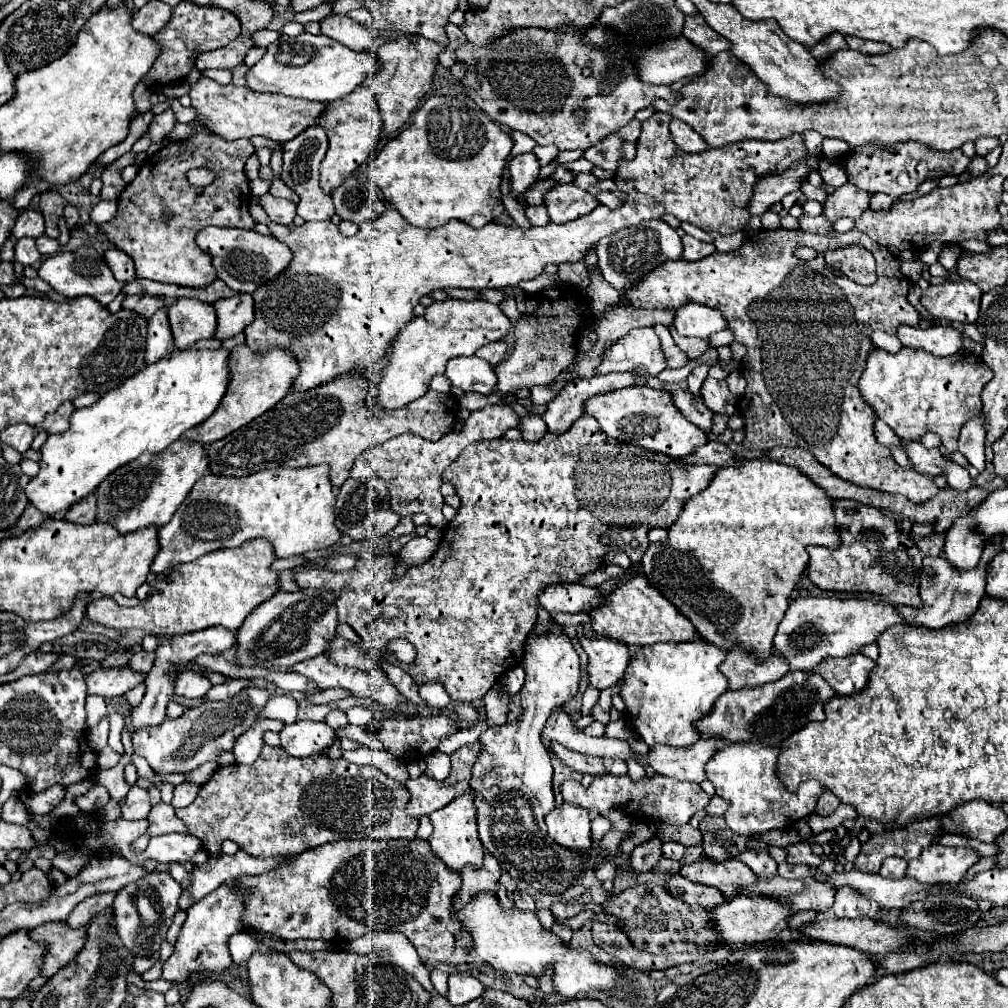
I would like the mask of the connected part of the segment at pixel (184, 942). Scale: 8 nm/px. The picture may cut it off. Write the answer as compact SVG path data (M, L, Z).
M222 884L214 892L206 894L200 902L188 908L188 918L180 930L172 956L166 960L162 978L170 982L184 982L192 972L220 972L226 970L232 962L228 940L232 934L240 932L238 924L242 924L242 908L246 908L246 900L242 900L242 888L234 888L234 884Z

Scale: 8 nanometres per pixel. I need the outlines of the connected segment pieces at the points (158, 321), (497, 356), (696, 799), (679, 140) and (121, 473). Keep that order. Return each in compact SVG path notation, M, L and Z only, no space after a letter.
M160 308L148 320L148 348L146 348L146 364L154 364L174 352L174 338L168 324L168 310Z
M500 340L500 342L492 342L488 346L482 346L476 354L478 354L478 358L484 358L492 366L496 366L496 364L500 364L504 360L506 352L508 352L508 344Z
M606 774L600 776L598 780L592 782L590 788L584 788L580 782L576 780L566 780L560 786L560 794L566 802L574 802L580 804L582 808L590 810L590 812L602 812L602 810L621 809L626 815L640 816L641 820L648 817L649 820L657 822L670 822L670 824L686 824L694 812L704 810L708 806L708 794L700 788L700 784L694 782L680 782L674 778L666 778L666 776L654 776L654 778L642 778L640 782L632 782L628 776L614 776L614 774Z
M672 118L672 122L670 122L670 134L672 134L674 144L682 152L702 152L702 150L708 150L708 146L702 140L702 136L698 136L688 124L684 124L678 118Z
M190 442L190 446L196 450L180 450L180 444L170 444L166 452L154 456L146 452L138 456L138 460L114 470L94 492L98 500L96 522L112 524L120 534L130 534L148 526L162 528L168 524L192 486L206 474L208 468L208 456L202 444Z

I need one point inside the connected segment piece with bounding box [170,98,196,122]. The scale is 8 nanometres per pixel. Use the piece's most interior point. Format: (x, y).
(183, 114)

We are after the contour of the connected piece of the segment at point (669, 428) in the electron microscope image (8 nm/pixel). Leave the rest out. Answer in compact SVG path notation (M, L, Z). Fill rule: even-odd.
M630 386L622 390L614 390L602 396L592 396L586 402L584 414L598 420L600 428L606 436L614 440L648 448L650 452L660 452L670 458L682 458L694 452L694 448L708 442L706 432L690 424L672 404L672 396L666 390L656 390L650 386Z

